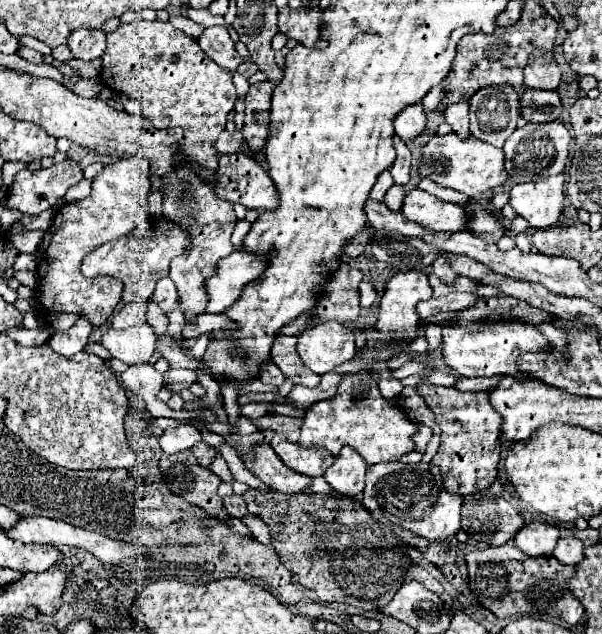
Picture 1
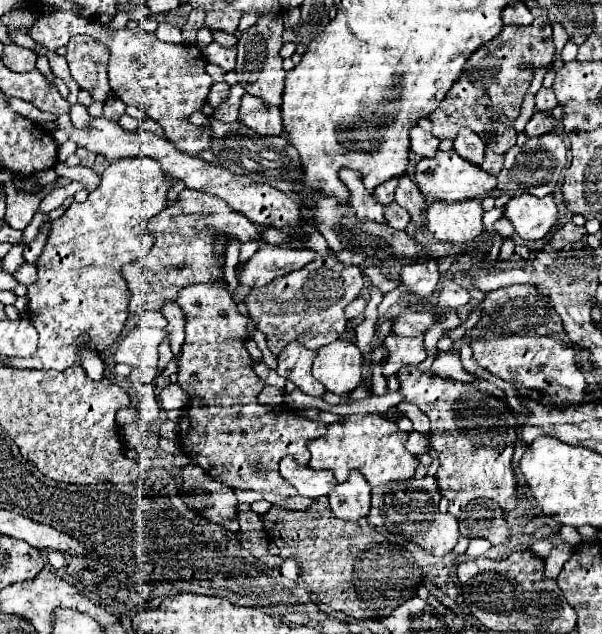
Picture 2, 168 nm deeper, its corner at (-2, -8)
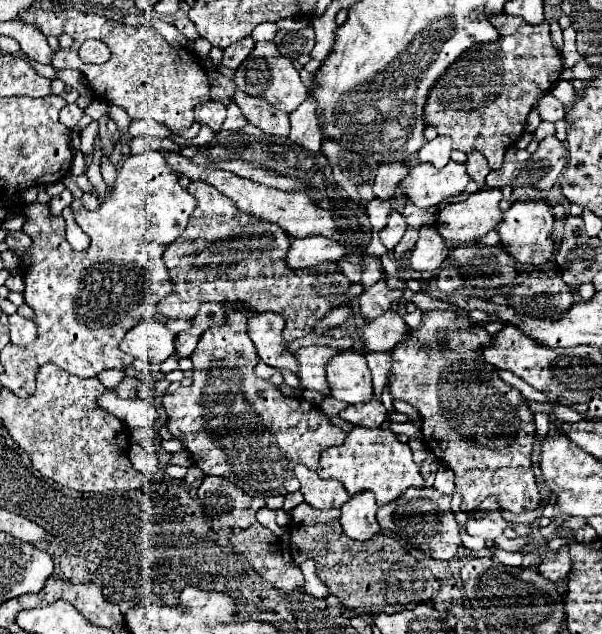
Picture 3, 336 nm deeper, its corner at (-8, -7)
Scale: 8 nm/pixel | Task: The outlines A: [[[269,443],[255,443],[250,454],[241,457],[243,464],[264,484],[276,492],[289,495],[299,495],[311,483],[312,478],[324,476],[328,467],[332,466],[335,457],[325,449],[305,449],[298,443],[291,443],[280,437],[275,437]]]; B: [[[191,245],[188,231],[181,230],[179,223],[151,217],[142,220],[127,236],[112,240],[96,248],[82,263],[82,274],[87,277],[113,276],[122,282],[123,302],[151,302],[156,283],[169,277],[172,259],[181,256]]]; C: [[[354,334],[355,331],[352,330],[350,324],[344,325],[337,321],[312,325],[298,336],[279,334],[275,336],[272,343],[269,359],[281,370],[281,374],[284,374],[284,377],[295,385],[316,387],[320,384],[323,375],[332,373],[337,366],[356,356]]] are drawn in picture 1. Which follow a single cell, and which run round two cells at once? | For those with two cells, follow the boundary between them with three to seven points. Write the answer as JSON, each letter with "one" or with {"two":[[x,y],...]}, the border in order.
{"A":{"two":[[271,444],[275,454],[287,468],[311,478]]},"B":"one","C":{"two":[[297,336],[296,349],[300,360],[320,377]]}}

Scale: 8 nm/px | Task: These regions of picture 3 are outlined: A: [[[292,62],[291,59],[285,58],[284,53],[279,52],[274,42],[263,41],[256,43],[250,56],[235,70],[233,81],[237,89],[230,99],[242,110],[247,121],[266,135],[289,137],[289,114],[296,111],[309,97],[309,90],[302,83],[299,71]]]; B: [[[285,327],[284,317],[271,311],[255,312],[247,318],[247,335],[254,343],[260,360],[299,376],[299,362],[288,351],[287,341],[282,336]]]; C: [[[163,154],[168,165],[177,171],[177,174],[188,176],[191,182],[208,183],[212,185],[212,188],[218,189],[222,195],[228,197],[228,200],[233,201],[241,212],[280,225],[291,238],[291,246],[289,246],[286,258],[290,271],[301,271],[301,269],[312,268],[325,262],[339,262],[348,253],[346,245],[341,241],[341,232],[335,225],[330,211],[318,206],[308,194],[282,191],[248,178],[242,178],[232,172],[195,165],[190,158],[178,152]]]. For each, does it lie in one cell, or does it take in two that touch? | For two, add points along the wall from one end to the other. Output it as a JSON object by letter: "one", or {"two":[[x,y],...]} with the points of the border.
{"A":{"two":[[237,88],[247,94],[267,100],[288,114]]},"B":"one","C":{"two":[[291,238],[321,235],[340,241]]}}

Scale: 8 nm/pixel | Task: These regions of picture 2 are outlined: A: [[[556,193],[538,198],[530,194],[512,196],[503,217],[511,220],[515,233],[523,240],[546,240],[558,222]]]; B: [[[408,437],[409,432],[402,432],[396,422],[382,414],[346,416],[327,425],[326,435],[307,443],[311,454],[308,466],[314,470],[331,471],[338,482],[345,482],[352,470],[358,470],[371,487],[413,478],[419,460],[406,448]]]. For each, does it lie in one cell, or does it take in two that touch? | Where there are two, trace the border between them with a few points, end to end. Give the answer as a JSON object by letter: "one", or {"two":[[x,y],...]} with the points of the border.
{"A":"one","B":"one"}

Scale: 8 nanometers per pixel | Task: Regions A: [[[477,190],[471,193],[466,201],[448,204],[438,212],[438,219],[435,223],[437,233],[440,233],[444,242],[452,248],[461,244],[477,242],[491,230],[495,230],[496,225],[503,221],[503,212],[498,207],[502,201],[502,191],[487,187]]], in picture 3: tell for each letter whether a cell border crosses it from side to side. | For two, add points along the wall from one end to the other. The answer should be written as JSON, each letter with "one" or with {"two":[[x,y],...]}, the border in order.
{"A":"one"}

